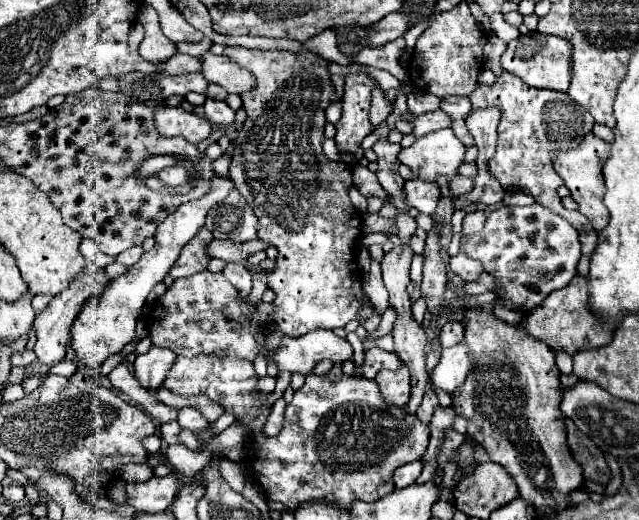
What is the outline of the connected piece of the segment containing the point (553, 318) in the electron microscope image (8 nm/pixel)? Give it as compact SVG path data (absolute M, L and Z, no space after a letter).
M576 273L576 277L570 281L570 285L550 293L550 297L526 317L526 325L522 329L528 335L544 341L550 349L566 351L568 355L574 355L578 351L596 349L596 347L610 343L614 329L620 325L620 321L614 321L614 325L610 325L610 321L598 321L598 317L594 317L594 313L590 313L590 309L586 309L586 297L590 297L588 279L580 277Z

